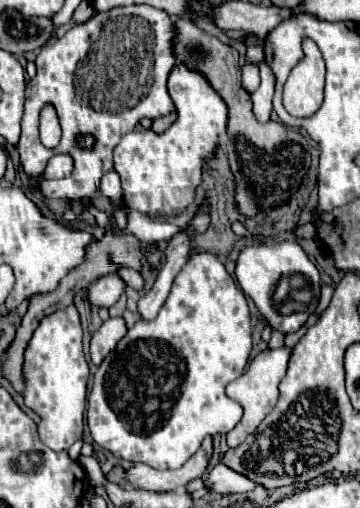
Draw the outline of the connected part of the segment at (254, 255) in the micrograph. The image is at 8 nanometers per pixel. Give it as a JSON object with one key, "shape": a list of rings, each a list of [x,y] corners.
{"shape":[[[283,241],[283,243],[275,243],[275,245],[249,245],[241,251],[239,259],[237,259],[237,267],[235,267],[235,275],[241,283],[241,289],[243,293],[247,293],[255,305],[259,307],[261,315],[271,323],[273,329],[281,331],[281,333],[293,333],[293,331],[299,331],[305,323],[307,323],[307,309],[301,311],[299,315],[293,313],[293,315],[281,315],[275,305],[273,305],[273,293],[275,293],[275,287],[277,287],[277,281],[289,273],[301,273],[305,275],[311,285],[313,285],[313,291],[317,293],[319,287],[321,287],[321,279],[319,279],[319,271],[317,267],[309,261],[309,257],[305,255],[305,251],[301,249],[301,245],[297,241]]]}

